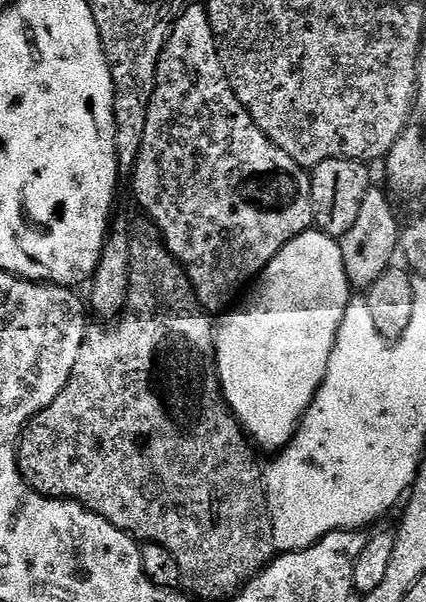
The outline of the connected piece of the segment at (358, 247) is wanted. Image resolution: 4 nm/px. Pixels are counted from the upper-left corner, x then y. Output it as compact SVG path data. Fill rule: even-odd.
M372 188L360 203L360 212L348 232L340 240L344 256L344 272L355 291L365 292L385 272L390 269L400 250L400 218L394 215L391 195L385 189Z

